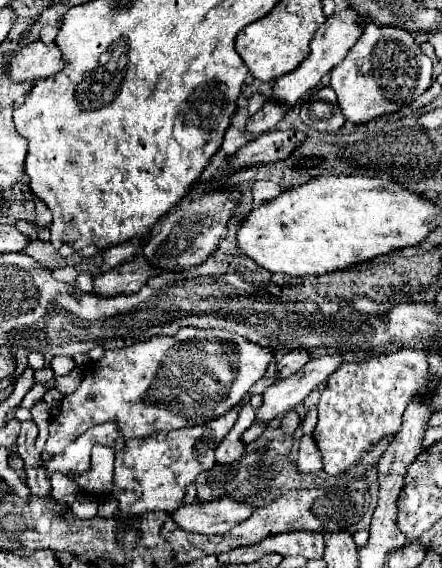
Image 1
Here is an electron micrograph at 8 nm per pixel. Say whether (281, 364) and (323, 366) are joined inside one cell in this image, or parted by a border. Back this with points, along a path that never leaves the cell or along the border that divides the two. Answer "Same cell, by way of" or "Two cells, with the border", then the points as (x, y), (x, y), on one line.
Two cells, with the border (278, 380), (288, 379), (288, 377), (297, 373), (315, 356)

